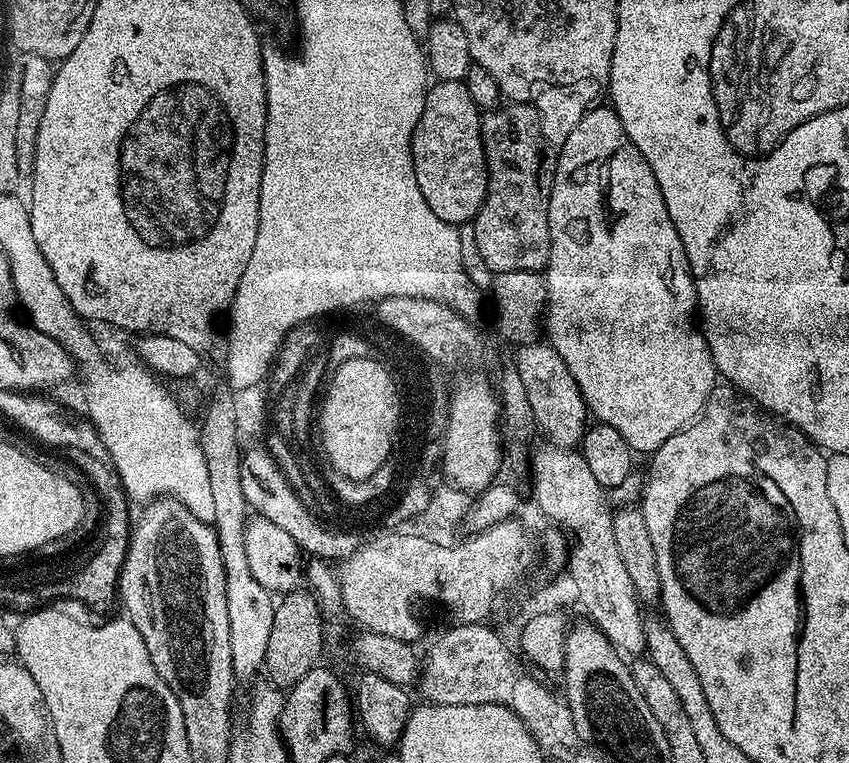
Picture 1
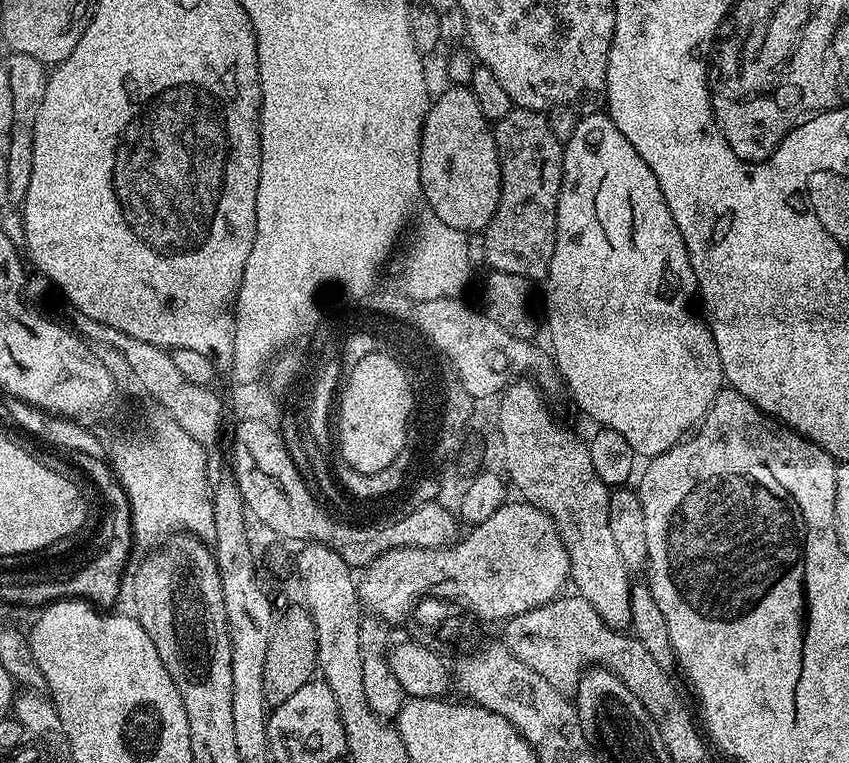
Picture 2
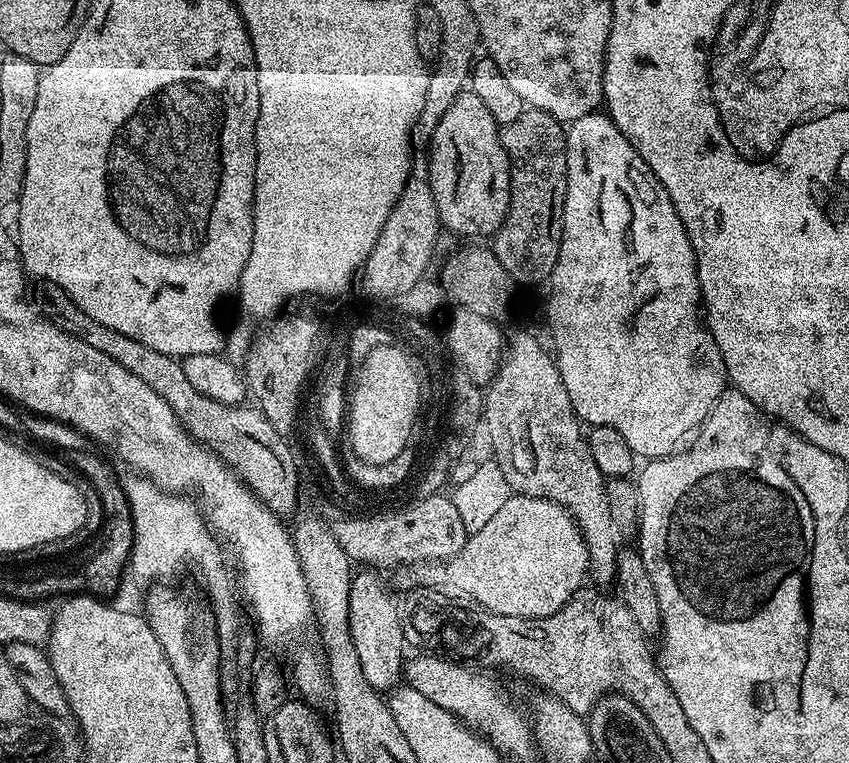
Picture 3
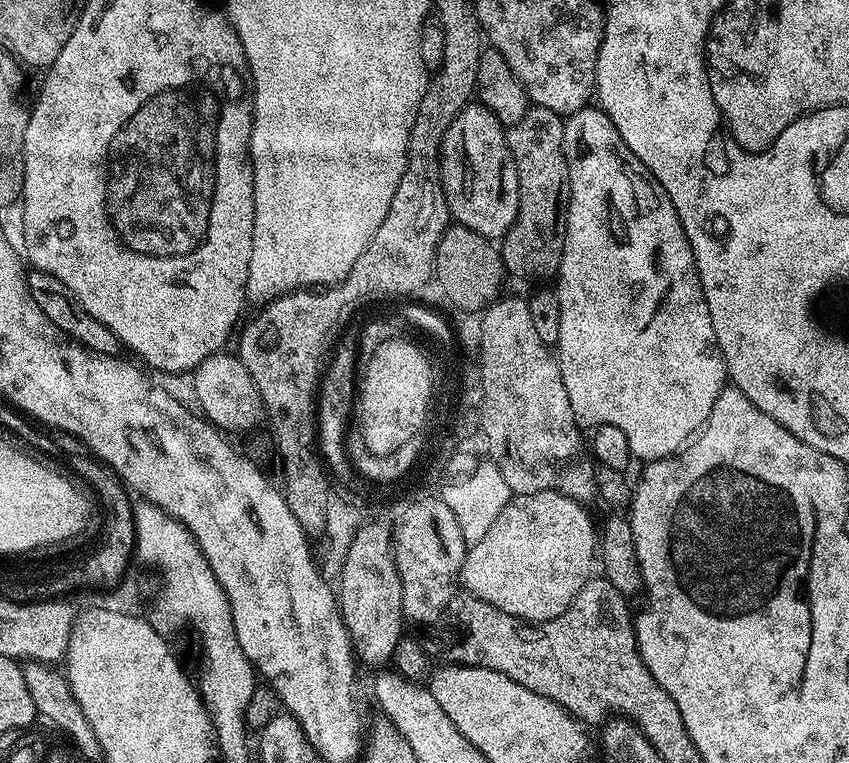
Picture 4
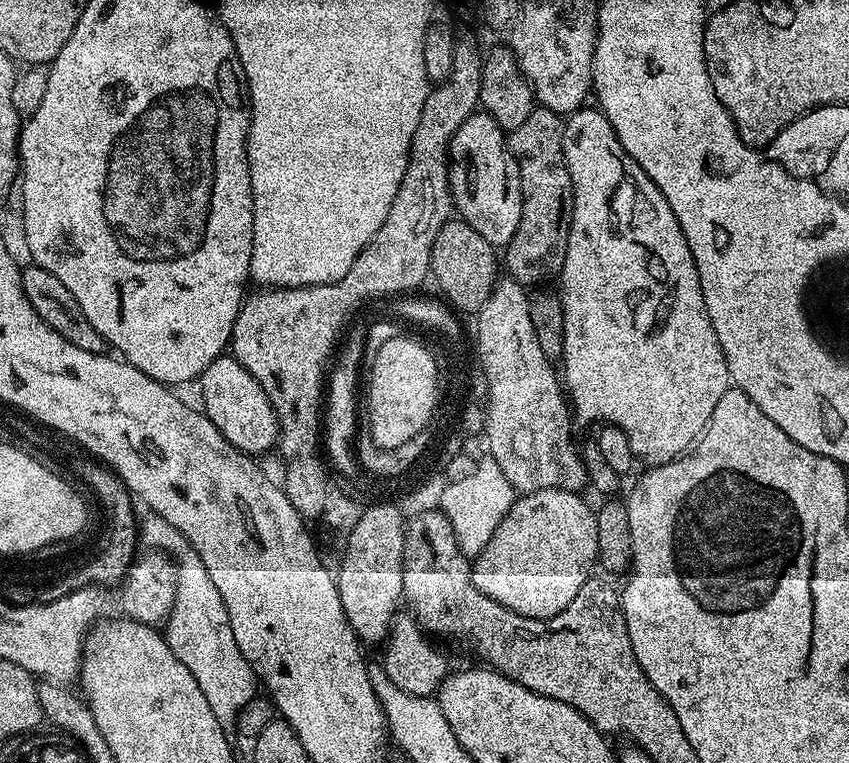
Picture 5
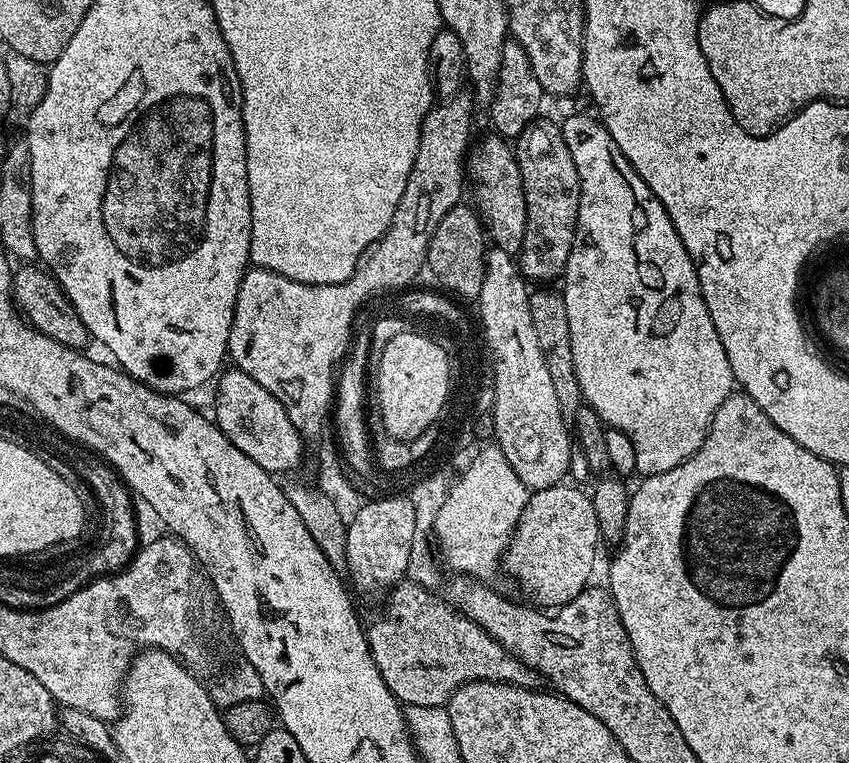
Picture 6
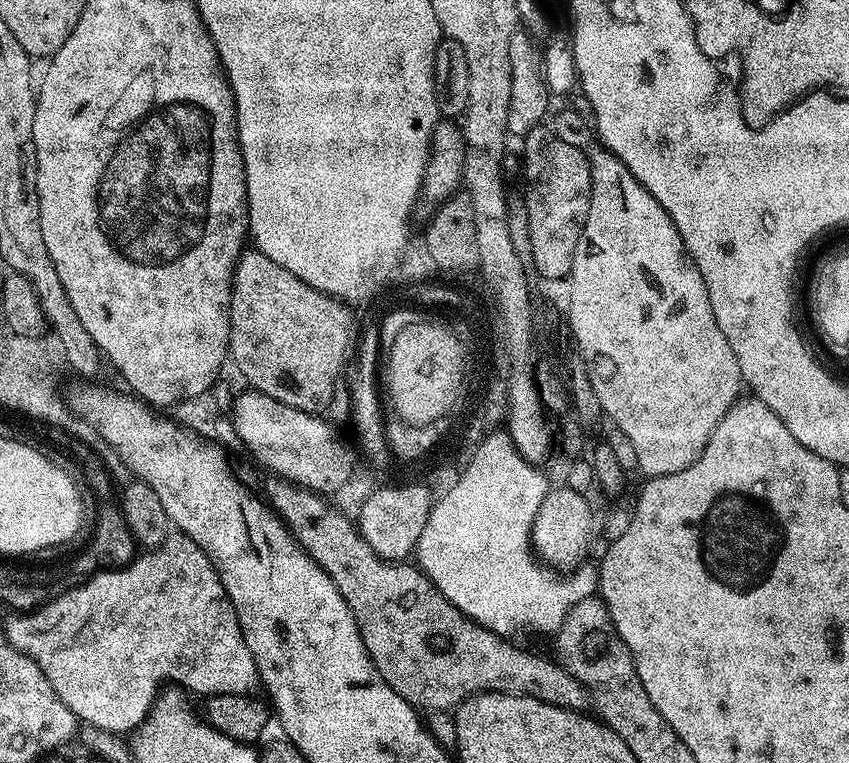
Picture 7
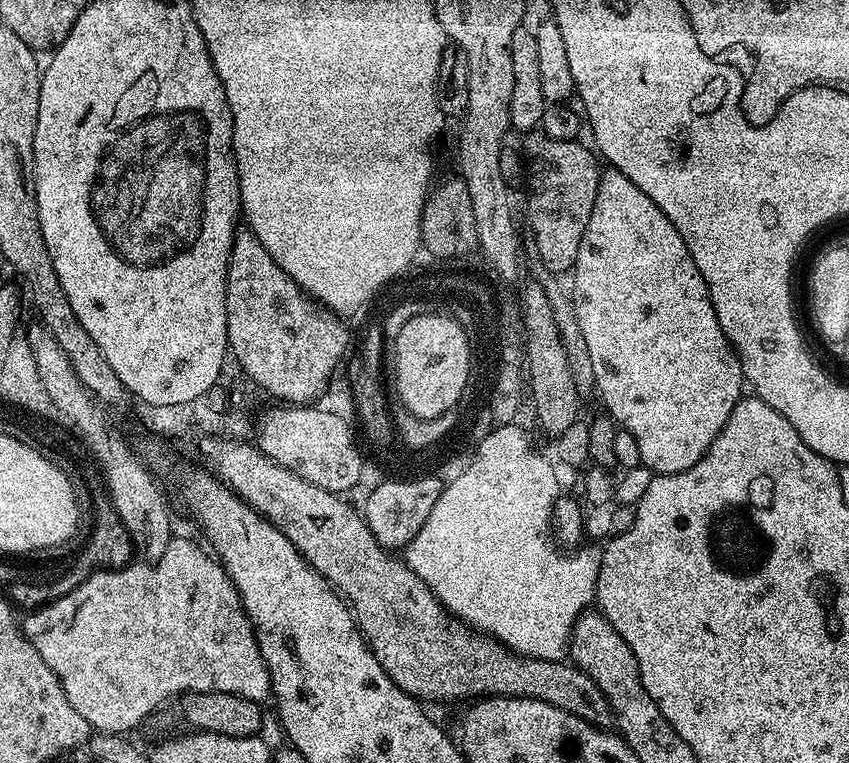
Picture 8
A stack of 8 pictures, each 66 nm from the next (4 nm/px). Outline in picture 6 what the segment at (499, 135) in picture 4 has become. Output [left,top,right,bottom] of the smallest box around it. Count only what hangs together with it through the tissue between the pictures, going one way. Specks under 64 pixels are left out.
[468,134,526,256]

